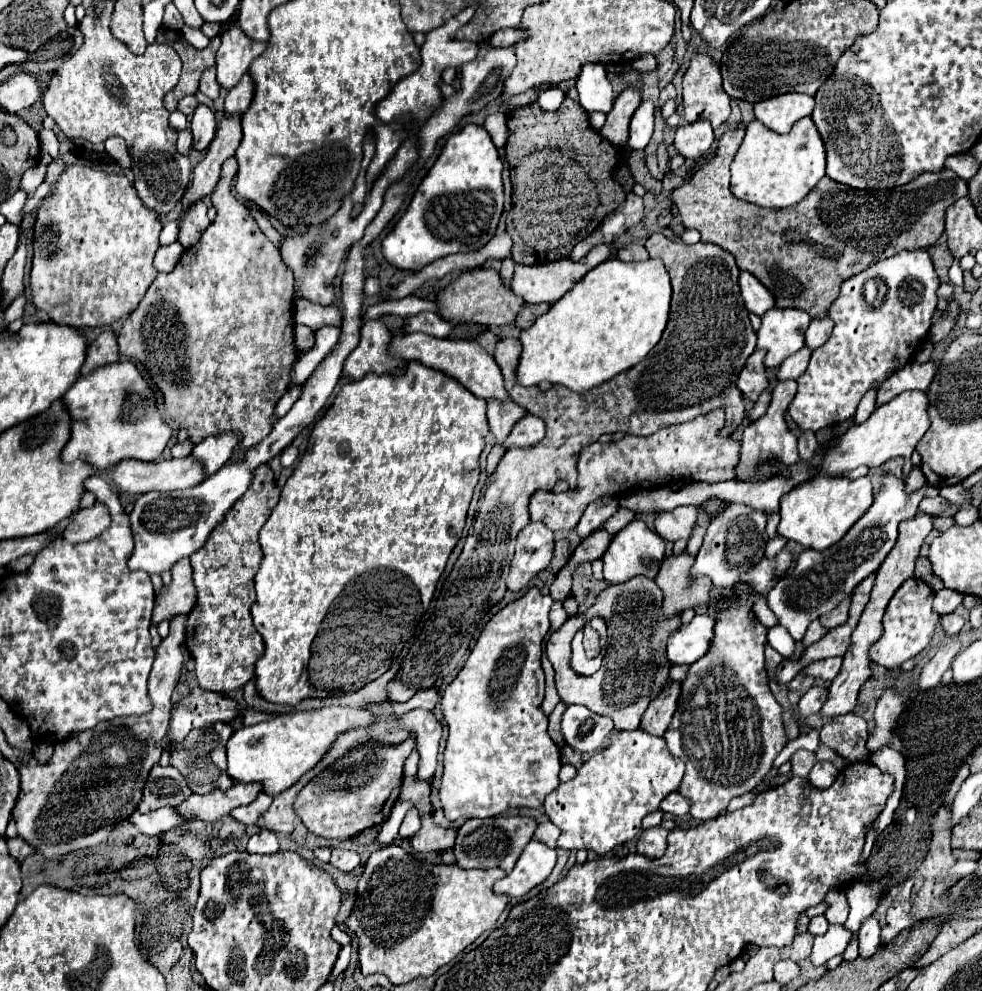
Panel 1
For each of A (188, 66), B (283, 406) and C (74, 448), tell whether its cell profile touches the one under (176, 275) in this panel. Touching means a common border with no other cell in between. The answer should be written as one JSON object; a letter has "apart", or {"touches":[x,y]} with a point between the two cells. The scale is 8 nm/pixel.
{"A":"apart","B":{"touches":[277,402]},"C":{"touches":[130,359]}}

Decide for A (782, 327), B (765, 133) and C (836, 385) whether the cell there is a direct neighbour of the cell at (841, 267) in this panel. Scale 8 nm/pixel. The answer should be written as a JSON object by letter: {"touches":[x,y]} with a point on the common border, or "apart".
{"A":{"touches":[795,307]},"B":{"touches":[730,175]},"C":{"touches":[869,267]}}

